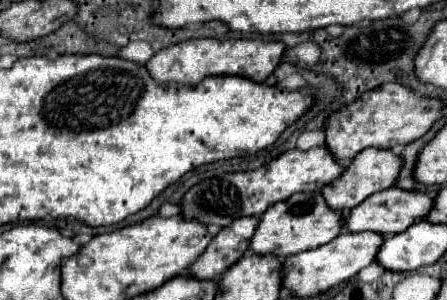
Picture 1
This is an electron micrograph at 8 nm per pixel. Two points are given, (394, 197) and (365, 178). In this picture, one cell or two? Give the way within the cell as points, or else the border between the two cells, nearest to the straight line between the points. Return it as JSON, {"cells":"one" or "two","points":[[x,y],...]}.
{"cells":"two","points":[[346,212],[361,204],[363,200],[369,199],[369,196],[396,185]]}

